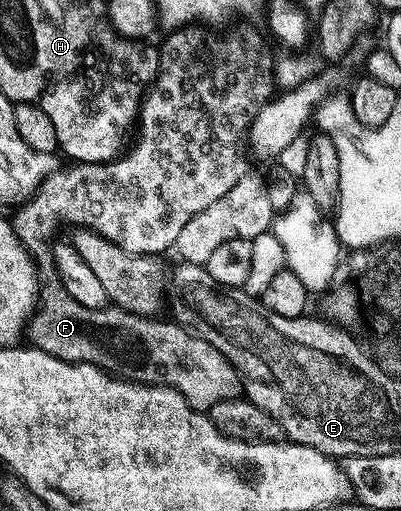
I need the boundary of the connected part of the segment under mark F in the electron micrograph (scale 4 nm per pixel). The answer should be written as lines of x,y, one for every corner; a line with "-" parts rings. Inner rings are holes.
49,277
39,290
38,304
26,326
26,337
35,348
63,361
87,361
109,371
117,365
125,378
166,384
180,392
193,409
201,411
227,397
241,396
239,374
205,337
172,319
156,321
119,307
84,307
66,292
59,277

